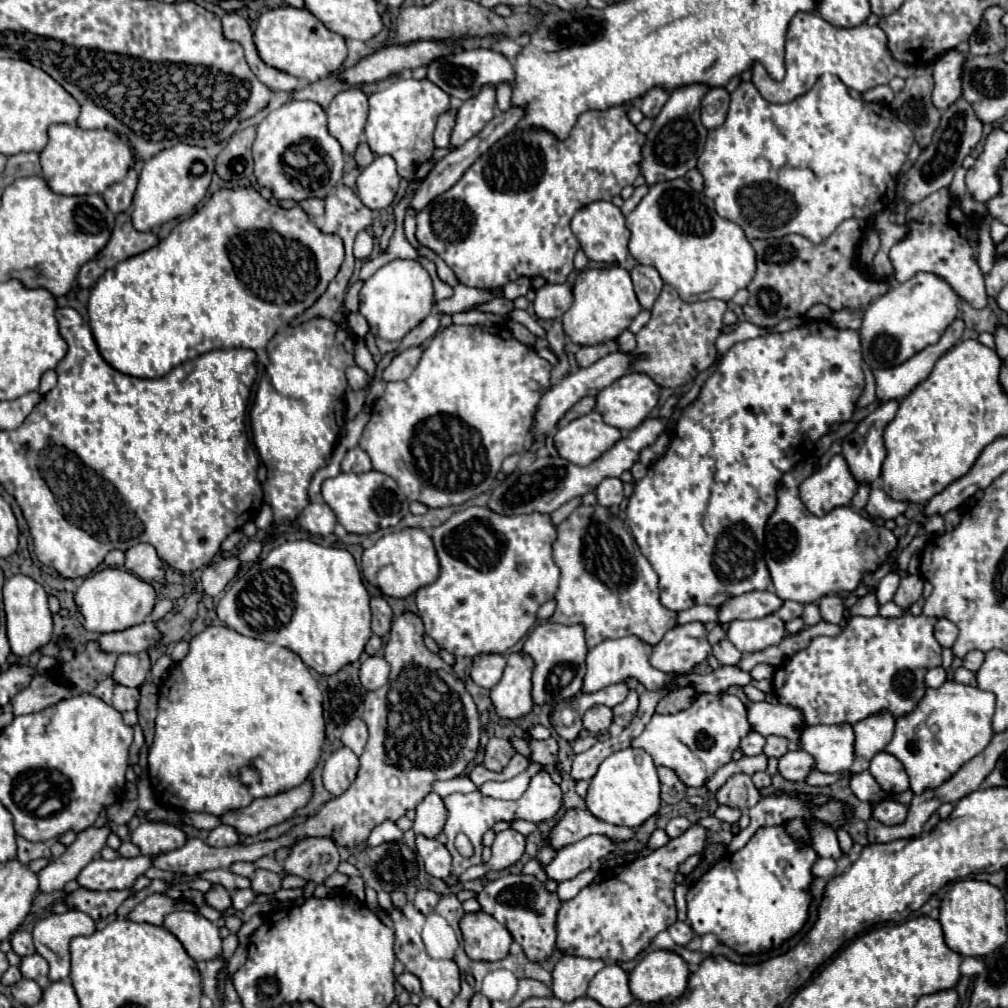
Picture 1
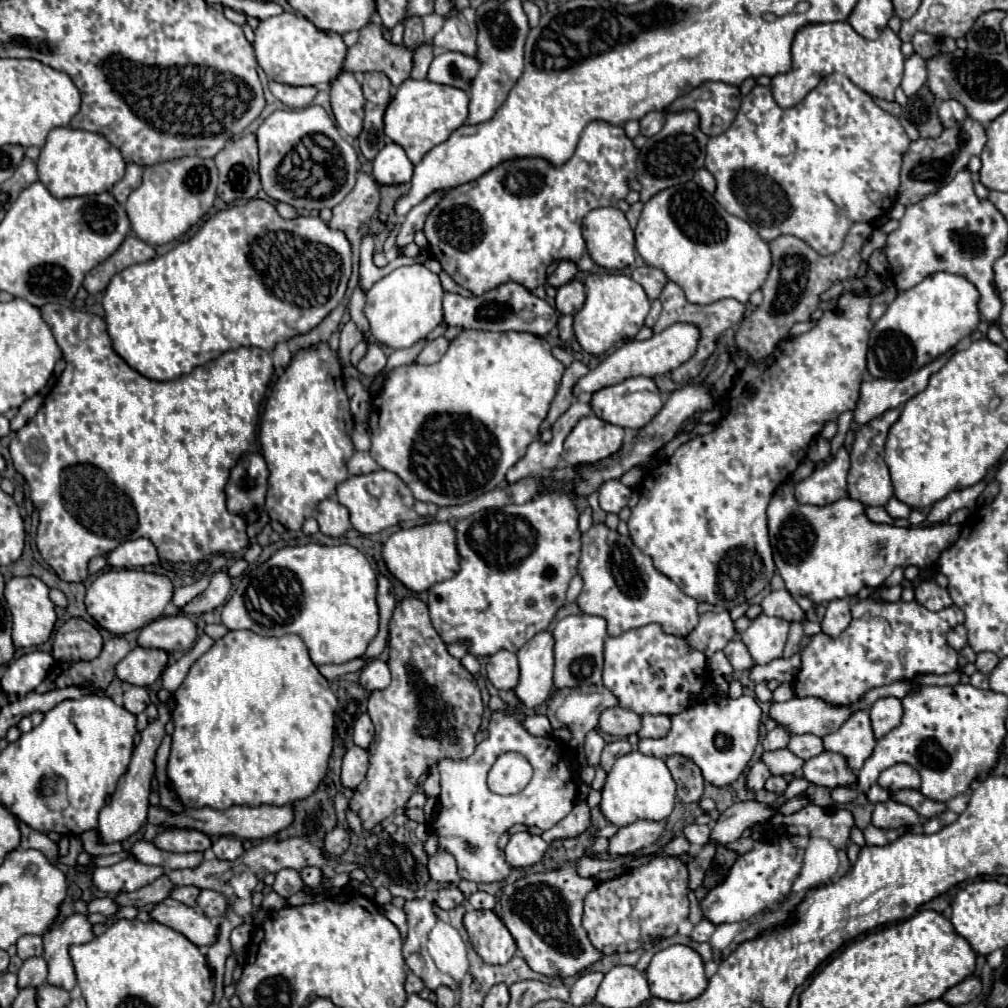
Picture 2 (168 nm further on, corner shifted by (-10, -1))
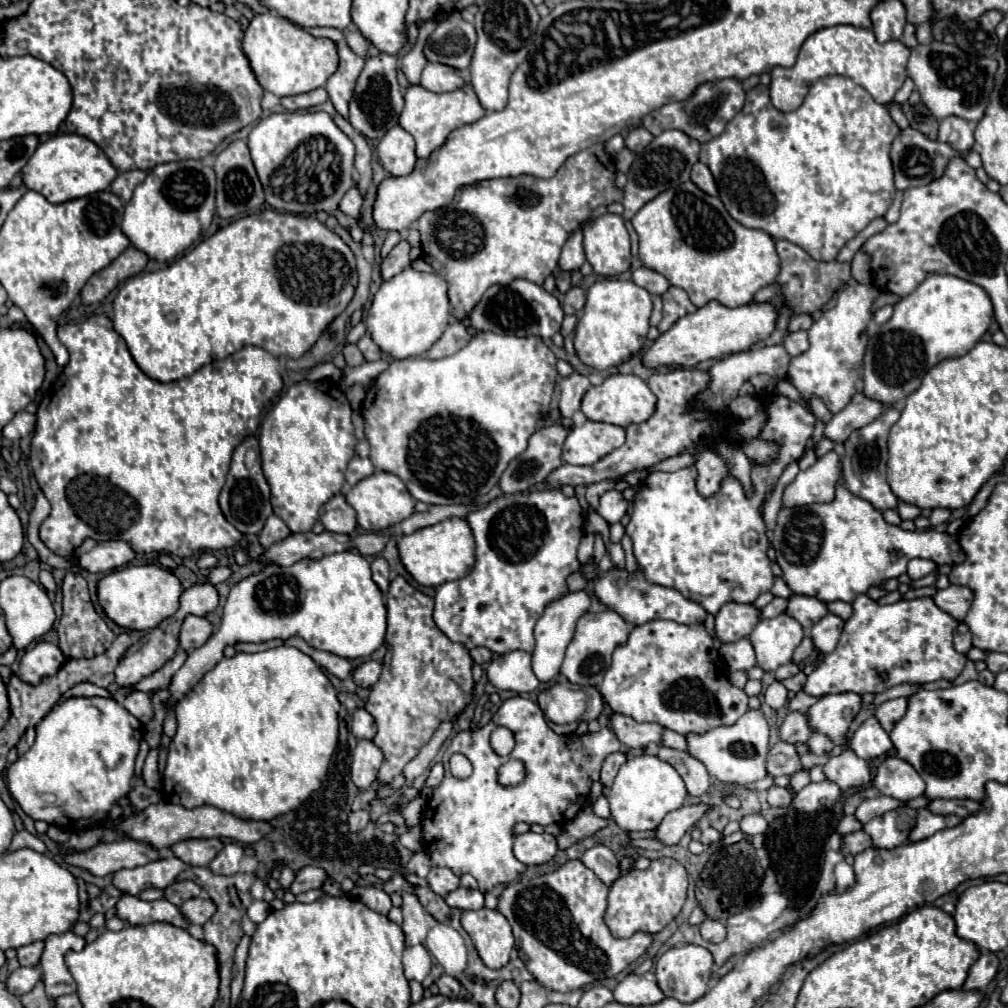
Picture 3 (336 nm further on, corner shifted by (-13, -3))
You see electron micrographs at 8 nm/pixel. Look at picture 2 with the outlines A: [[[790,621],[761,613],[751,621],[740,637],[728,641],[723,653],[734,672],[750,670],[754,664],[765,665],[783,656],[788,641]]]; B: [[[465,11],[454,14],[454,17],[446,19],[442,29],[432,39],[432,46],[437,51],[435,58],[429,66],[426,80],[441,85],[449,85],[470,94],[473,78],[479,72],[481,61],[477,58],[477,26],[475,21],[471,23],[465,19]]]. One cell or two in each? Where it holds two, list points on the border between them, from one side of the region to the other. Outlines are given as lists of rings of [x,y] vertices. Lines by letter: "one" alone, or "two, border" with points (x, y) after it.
A: two, border (739, 637), (747, 650), (754, 663)
B: two, border (439, 50), (448, 49), (450, 51), (463, 52), (466, 55), (475, 55)

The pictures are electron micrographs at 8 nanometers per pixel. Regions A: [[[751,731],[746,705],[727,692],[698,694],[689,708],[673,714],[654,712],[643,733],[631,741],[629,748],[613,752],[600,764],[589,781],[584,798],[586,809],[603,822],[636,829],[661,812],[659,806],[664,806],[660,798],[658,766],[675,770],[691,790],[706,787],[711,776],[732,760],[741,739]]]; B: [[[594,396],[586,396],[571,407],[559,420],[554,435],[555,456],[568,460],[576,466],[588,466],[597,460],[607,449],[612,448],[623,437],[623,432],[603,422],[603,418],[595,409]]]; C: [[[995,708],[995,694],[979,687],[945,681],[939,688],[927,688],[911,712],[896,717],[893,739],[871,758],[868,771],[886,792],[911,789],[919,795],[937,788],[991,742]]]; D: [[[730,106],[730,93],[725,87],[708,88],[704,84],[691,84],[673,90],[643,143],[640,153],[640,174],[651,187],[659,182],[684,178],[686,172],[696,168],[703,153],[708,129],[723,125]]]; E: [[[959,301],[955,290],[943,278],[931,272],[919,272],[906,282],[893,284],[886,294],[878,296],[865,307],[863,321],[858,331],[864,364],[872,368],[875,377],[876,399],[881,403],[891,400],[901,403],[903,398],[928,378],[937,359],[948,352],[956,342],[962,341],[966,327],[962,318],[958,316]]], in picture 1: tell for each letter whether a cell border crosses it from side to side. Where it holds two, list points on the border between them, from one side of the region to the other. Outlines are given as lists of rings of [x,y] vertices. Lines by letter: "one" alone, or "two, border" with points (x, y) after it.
A: two, border (630, 747), (640, 747), (651, 758), (656, 767)
B: two, border (593, 410), (575, 418), (557, 428)
C: two, border (883, 751), (894, 755), (900, 761), (908, 775), (910, 788)
D: two, border (708, 88), (699, 101), (700, 121), (707, 129)
E: two, border (958, 317), (942, 332), (934, 343), (926, 345), (897, 365), (872, 370)

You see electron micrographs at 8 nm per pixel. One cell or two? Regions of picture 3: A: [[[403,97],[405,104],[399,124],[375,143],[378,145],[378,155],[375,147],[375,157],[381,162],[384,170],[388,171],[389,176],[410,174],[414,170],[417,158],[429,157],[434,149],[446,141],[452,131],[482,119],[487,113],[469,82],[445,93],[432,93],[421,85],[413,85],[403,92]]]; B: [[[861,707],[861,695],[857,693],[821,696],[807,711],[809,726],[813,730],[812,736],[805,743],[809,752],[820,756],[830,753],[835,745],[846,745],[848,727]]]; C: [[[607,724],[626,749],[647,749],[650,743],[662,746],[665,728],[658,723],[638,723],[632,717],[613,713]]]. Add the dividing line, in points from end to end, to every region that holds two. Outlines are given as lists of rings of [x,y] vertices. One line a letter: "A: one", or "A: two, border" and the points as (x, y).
A: two, border (399, 123), (414, 140), (414, 152), (417, 157)
B: two, border (813, 731), (825, 734), (835, 744)
C: one

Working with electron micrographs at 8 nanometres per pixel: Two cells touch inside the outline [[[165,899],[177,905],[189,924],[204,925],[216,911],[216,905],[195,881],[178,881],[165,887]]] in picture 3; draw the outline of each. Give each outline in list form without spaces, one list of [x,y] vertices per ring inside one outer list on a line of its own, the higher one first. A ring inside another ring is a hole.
[[[178,881],[172,885],[165,887],[165,899],[173,905],[182,905],[187,899],[205,896],[205,890],[200,887],[200,884],[195,881]]]
[[[206,895],[187,899],[182,905],[179,905],[179,908],[189,924],[193,923],[193,925],[199,926],[204,925],[216,911],[216,905]]]

